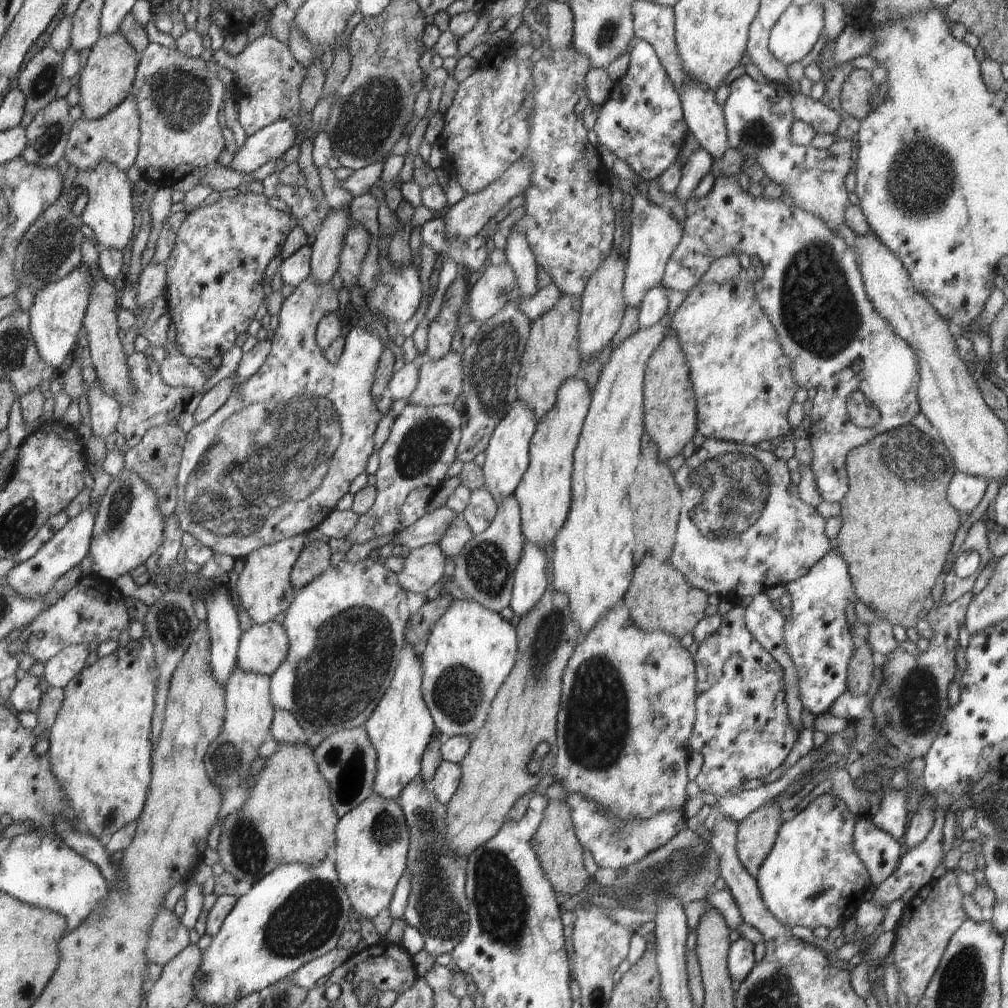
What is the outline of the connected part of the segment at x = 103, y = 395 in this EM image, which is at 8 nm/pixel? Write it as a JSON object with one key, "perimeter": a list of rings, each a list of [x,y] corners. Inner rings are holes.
{"perimeter":[[[94,385],[88,389],[88,402],[92,429],[98,438],[105,439],[116,431],[116,424],[120,414],[119,402],[108,394],[101,386]]]}

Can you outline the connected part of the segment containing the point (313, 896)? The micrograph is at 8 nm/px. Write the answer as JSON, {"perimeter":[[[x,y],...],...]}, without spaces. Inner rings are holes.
{"perimeter":[[[333,856],[314,866],[288,862],[237,898],[210,946],[201,952],[194,997],[206,1006],[234,1005],[238,998],[280,982],[307,962],[330,952],[354,917]]]}

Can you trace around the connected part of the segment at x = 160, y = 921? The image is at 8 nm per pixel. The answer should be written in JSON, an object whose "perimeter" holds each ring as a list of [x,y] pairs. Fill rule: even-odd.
{"perimeter":[[[162,904],[148,932],[148,944],[144,952],[148,958],[148,964],[164,966],[170,962],[190,944],[188,935],[189,930],[181,920]]]}

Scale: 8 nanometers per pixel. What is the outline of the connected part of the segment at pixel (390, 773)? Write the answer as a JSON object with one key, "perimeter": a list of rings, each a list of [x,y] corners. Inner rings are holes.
{"perimeter":[[[410,644],[402,647],[394,676],[384,692],[382,700],[363,727],[376,750],[376,778],[374,794],[386,800],[398,800],[402,790],[420,774],[421,760],[430,740],[436,735],[432,715],[424,702],[422,684],[422,660],[416,656]]]}

